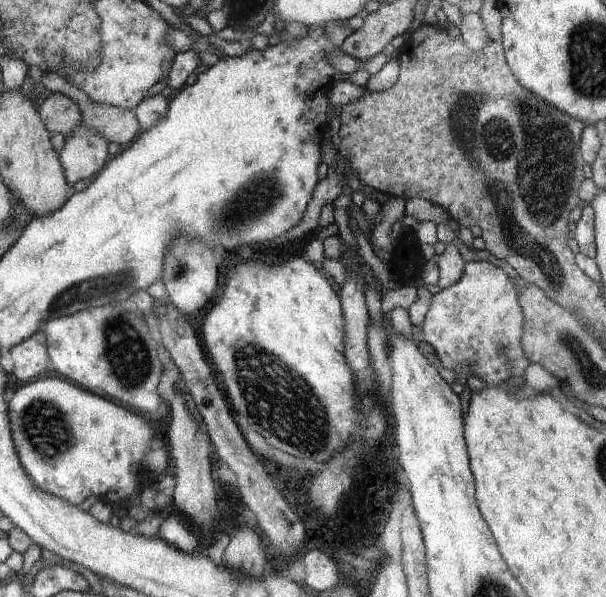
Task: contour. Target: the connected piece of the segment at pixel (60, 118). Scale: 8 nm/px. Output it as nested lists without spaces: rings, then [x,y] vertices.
[[[59,92],[49,95],[37,113],[51,135],[69,135],[82,124],[82,115],[77,103]]]

